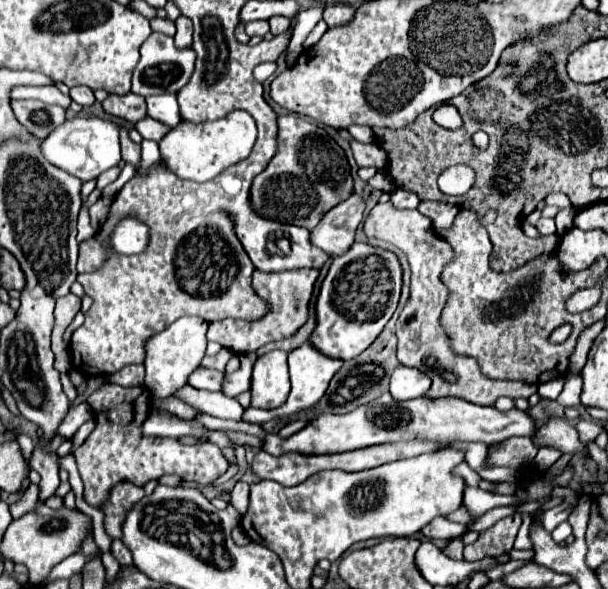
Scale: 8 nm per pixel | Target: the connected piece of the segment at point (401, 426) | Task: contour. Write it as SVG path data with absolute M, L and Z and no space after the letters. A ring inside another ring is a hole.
M383 394L375 402L367 406L359 406L351 414L321 414L319 418L311 420L301 432L281 438L277 434L265 434L261 426L247 424L241 420L217 420L213 416L201 414L197 420L205 424L209 430L229 430L229 432L247 432L253 436L265 438L263 450L271 456L281 456L285 452L299 452L299 454L335 454L335 452L349 452L357 448L369 448L375 444L389 444L399 440L431 440L431 442L451 442L451 440L479 440L487 444L497 444L511 436L533 436L535 426L529 414L519 408L509 412L499 412L493 406L477 406L459 398L415 398L407 402L397 402L391 394Z

